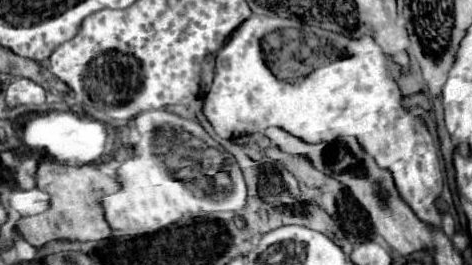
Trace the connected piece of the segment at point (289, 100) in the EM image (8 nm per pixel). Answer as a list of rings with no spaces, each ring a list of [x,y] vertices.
[[[251,16],[217,52],[219,72],[215,66],[215,80],[203,102],[203,112],[215,132],[221,138],[239,138],[255,132],[263,134],[265,128],[277,126],[311,144],[333,142],[333,138],[351,134],[363,144],[365,152],[369,152],[381,168],[393,172],[401,198],[415,210],[415,214],[423,222],[439,226],[441,214],[437,214],[435,200],[443,190],[444,181],[439,150],[421,118],[417,118],[415,132],[415,116],[405,112],[397,84],[391,78],[387,82],[385,56],[381,48],[371,36],[351,40],[331,34],[327,40],[341,56],[321,68],[311,70],[307,76],[299,76],[297,80],[279,80],[265,66],[261,40],[275,30],[291,26],[295,26],[293,20],[279,16]]]

